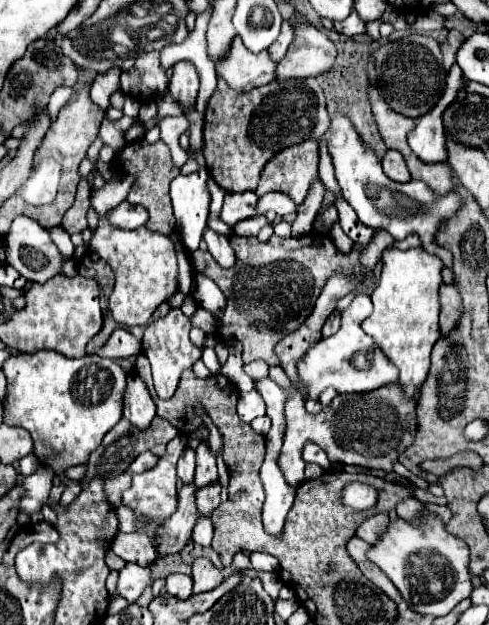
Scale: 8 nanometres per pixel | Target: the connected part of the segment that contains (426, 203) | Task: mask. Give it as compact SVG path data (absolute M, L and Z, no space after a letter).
M343 113L333 115L331 127L323 135L323 139L327 141L329 153L333 157L335 175L343 189L343 197L355 209L357 217L367 227L391 233L395 241L401 241L411 233L417 233L423 243L423 249L433 253L433 241L435 233L439 231L439 225L443 225L447 217L453 217L463 207L463 197L459 197L459 191L451 189L451 193L447 195L437 195L431 193L431 189L427 189L423 181L409 181L403 185L387 179L379 159L373 151L369 151L363 145L357 131L353 129L353 123Z

